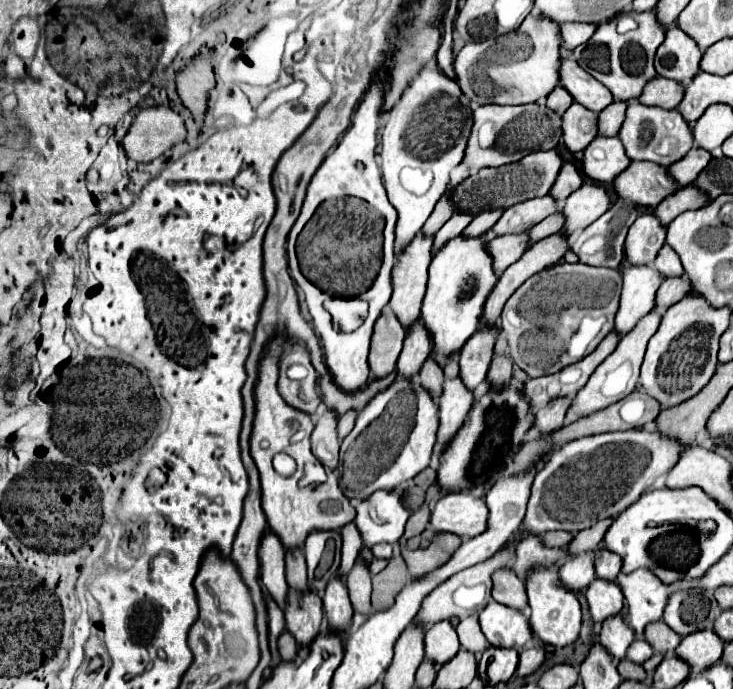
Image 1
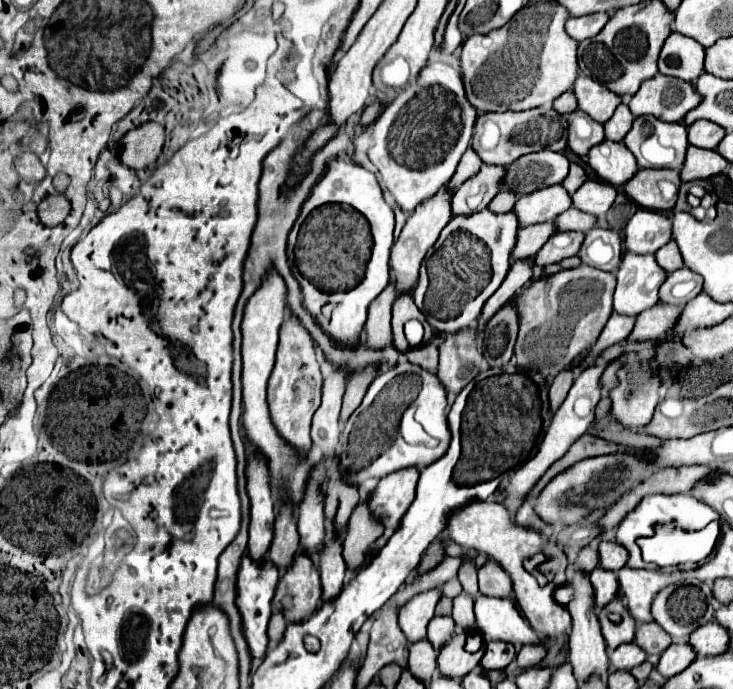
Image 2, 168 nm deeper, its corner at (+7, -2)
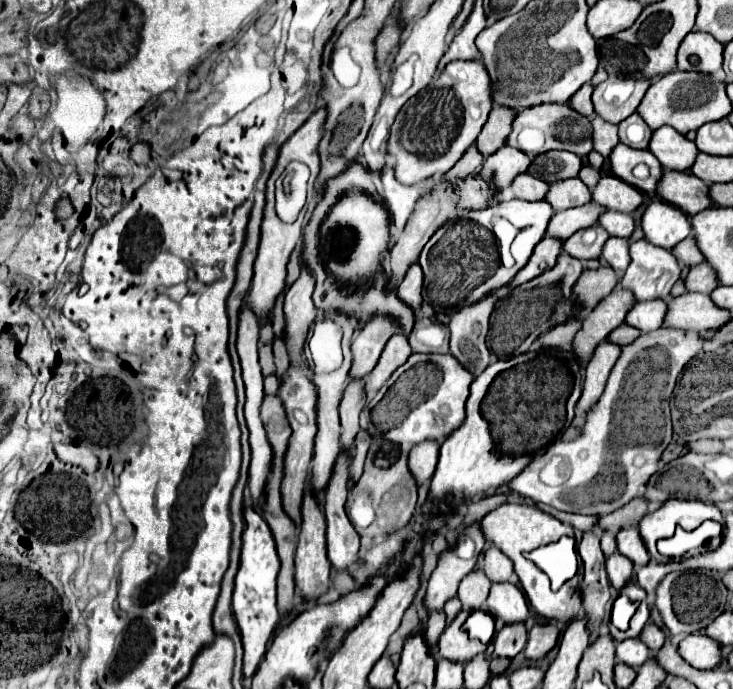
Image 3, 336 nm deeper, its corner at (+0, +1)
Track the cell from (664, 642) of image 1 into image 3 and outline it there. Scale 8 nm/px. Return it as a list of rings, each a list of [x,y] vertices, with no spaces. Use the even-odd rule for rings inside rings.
[[[650,622],[650,624],[644,626],[644,630],[642,630],[642,634],[640,634],[640,640],[642,640],[652,652],[658,652],[658,650],[662,648],[666,636],[664,636],[664,632],[662,632],[656,624]]]

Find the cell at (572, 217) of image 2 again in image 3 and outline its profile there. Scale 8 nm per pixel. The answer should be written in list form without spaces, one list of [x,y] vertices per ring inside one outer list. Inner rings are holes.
[[[610,210],[600,216],[600,226],[606,228],[610,236],[630,238],[634,232],[634,218],[630,214],[620,214],[620,212]]]

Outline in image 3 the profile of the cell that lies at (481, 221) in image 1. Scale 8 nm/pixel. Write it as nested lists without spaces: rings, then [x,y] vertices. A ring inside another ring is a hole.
[[[520,174],[516,176],[516,180],[512,182],[512,192],[516,198],[520,200],[544,200],[546,192],[548,192],[548,184],[544,184],[544,180],[538,180],[530,174]]]

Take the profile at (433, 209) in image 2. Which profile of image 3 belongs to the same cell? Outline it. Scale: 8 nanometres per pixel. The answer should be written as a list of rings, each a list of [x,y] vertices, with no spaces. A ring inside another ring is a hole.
[[[472,146],[468,148],[468,152],[464,152],[464,156],[454,164],[454,168],[450,172],[446,172],[442,178],[444,180],[464,180],[464,176],[476,174],[484,164],[484,156],[480,156],[478,148]]]

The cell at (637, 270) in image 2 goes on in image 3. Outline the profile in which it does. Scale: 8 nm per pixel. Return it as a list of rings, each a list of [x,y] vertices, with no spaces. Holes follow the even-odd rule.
[[[642,238],[642,240],[634,242],[634,244],[630,244],[630,256],[632,256],[632,262],[630,262],[630,266],[628,266],[628,270],[626,270],[624,278],[622,278],[622,288],[632,290],[638,302],[642,302],[642,300],[652,300],[652,298],[656,298],[656,296],[664,296],[664,294],[668,296],[672,284],[674,284],[674,282],[678,280],[678,276],[680,276],[680,266],[678,266],[678,260],[674,258],[674,254],[672,254],[670,250],[664,250],[664,248],[660,248],[660,246],[654,246],[654,244],[650,244],[648,240]],[[664,272],[670,274],[670,282],[666,284],[666,292],[664,292],[664,294],[658,294],[656,282],[658,282],[658,278],[660,278]]]

